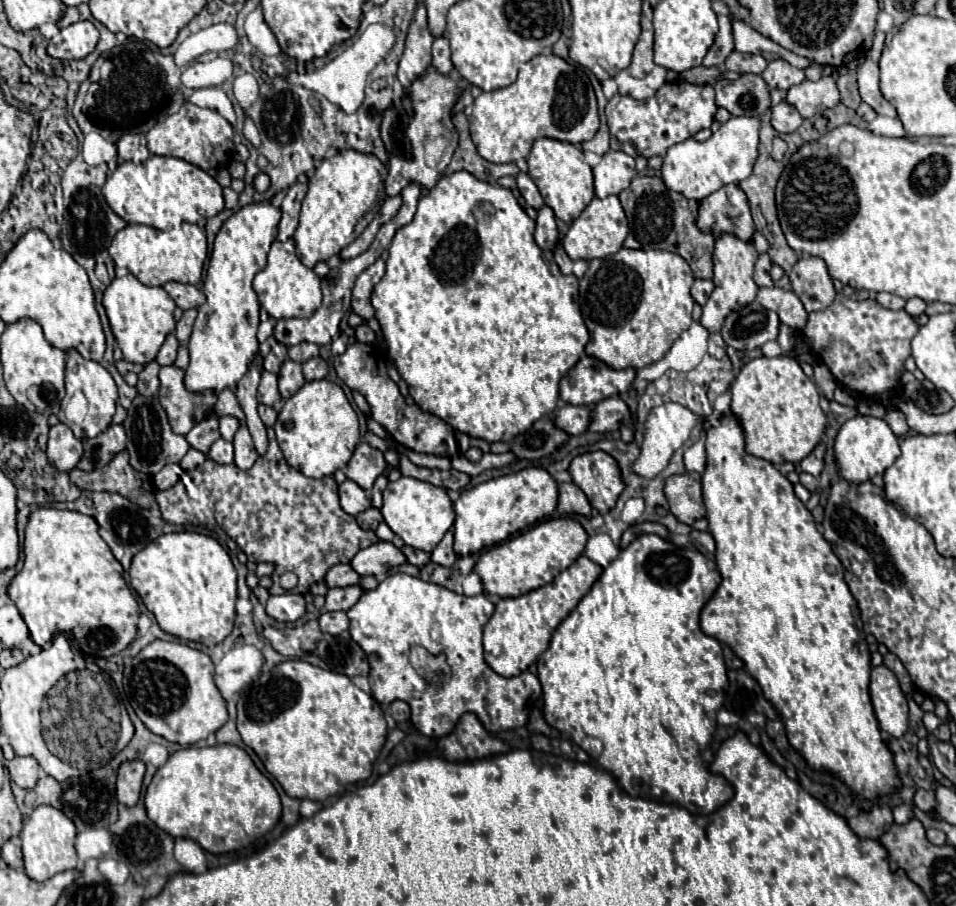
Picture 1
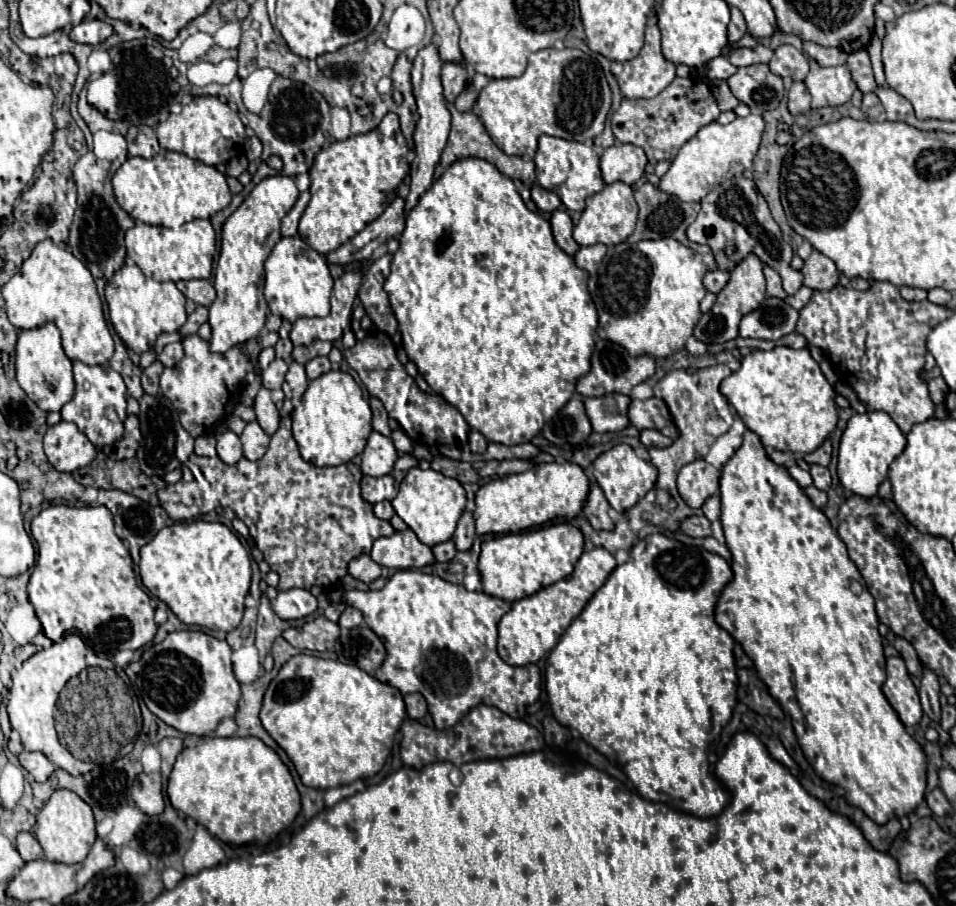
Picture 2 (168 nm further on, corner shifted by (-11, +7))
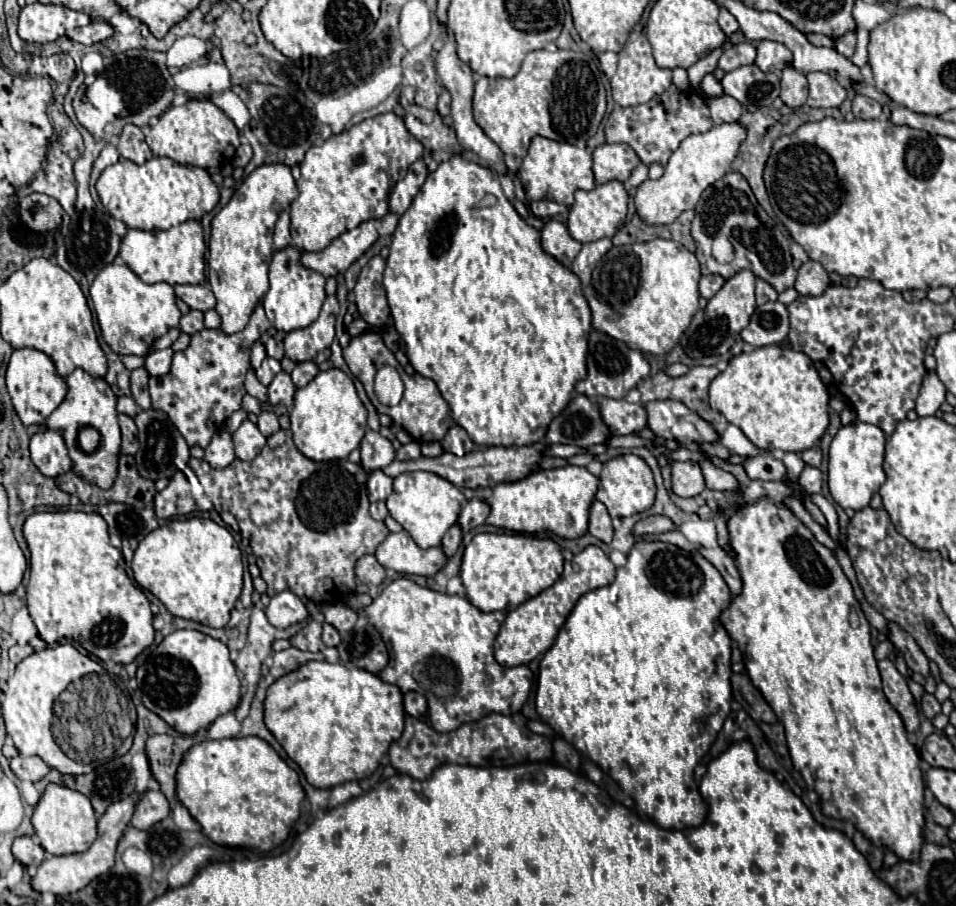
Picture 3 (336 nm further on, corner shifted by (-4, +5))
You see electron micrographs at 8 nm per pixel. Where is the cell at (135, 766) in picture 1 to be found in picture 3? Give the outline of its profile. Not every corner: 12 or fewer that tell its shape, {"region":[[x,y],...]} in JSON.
{"region":[[147,789],[131,825],[149,829],[169,815],[169,803],[157,789]]}

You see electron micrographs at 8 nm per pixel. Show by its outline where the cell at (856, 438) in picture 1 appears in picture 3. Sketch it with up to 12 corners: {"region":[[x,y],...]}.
{"region":[[849,423],[829,449],[829,491],[849,511],[883,485],[887,437]]}

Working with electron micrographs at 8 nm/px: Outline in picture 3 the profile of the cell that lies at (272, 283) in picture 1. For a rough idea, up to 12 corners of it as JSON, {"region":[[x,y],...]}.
{"region":[[287,245],[273,253],[265,315],[279,331],[311,325],[325,277]]}

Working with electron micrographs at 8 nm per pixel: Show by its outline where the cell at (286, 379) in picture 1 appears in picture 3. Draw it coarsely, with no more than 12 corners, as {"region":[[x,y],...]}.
{"region":[[281,371],[269,385],[271,405],[293,405],[295,385]]}

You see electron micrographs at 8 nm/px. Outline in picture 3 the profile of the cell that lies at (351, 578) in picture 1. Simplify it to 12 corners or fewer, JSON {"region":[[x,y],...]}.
{"region":[[373,555],[357,559],[355,575],[365,585],[379,585],[385,569]]}

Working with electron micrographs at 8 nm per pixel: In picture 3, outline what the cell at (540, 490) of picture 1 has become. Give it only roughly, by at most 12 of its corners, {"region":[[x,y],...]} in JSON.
{"region":[[565,465],[499,483],[487,525],[587,533],[599,479]]}

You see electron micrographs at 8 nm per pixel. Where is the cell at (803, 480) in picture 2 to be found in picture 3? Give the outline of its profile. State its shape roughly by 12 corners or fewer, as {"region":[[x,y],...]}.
{"region":[[771,455],[745,461],[749,479],[791,485],[787,469]]}

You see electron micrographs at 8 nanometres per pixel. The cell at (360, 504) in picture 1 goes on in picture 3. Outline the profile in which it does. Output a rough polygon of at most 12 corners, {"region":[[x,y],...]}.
{"region":[[373,471],[367,479],[371,503],[385,501],[393,479],[383,471]]}

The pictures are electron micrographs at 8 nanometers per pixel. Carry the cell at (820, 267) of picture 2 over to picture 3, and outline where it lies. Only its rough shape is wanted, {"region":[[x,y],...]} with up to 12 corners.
{"region":[[817,261],[799,267],[795,289],[801,295],[821,295],[829,275]]}

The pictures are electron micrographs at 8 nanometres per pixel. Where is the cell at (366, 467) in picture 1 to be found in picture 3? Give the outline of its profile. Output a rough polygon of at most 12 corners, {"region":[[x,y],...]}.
{"region":[[367,429],[361,441],[361,467],[385,469],[395,449],[381,433]]}

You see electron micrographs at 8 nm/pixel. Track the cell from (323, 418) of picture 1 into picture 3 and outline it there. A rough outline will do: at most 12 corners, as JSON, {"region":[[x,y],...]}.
{"region":[[319,371],[289,417],[313,461],[347,459],[367,431],[351,377]]}

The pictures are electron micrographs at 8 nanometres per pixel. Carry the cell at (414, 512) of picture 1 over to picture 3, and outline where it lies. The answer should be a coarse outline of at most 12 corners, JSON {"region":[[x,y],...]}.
{"region":[[429,471],[395,477],[387,509],[421,549],[455,525],[463,493]]}

